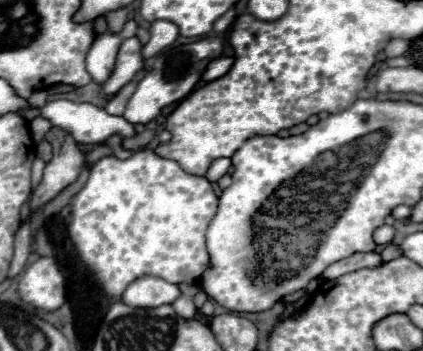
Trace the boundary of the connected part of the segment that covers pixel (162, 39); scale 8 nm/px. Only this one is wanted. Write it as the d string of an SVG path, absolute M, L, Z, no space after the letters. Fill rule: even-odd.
M158 20L158 22L152 24L150 34L152 34L150 42L142 48L142 56L144 58L156 56L160 50L170 46L178 38L178 26L172 24L172 22L166 22L166 20Z

